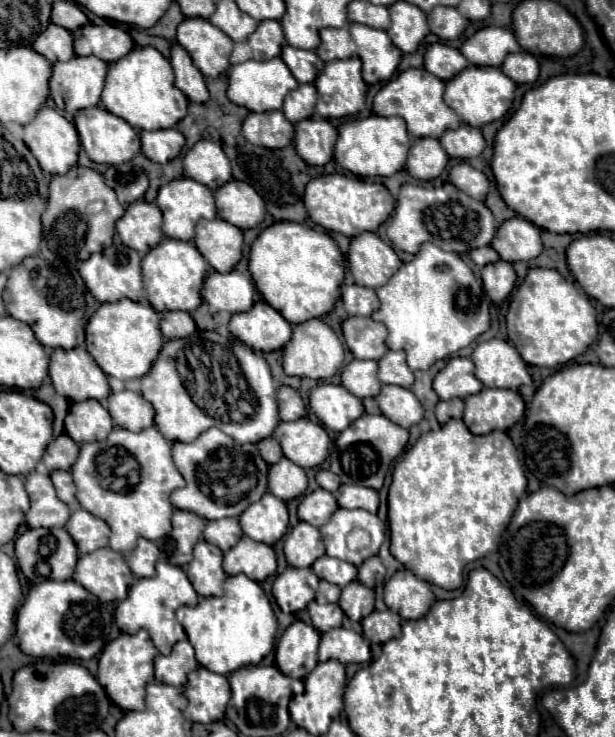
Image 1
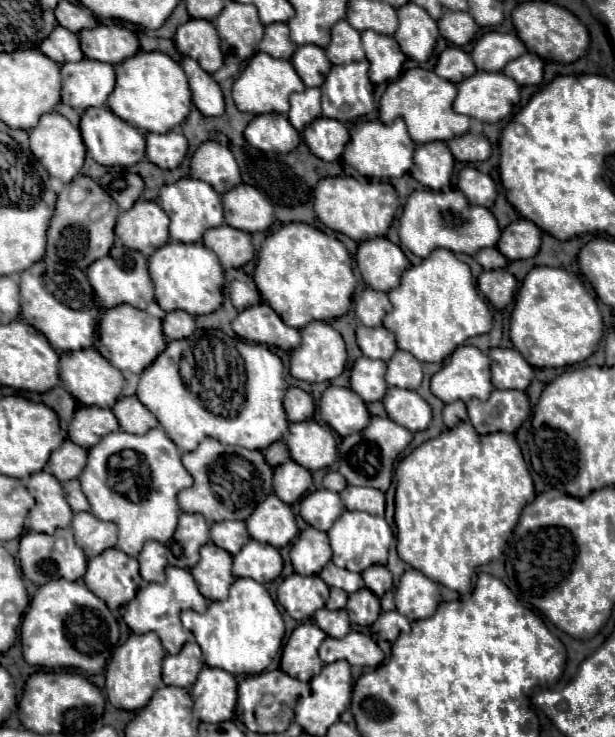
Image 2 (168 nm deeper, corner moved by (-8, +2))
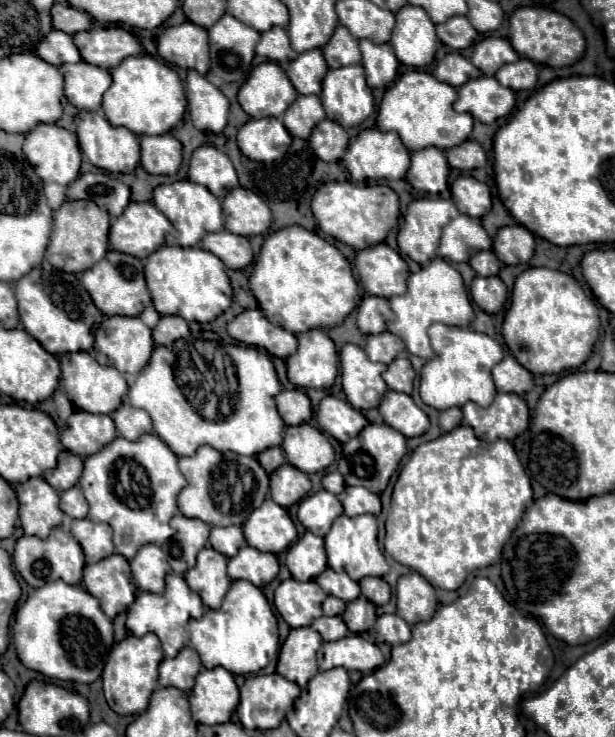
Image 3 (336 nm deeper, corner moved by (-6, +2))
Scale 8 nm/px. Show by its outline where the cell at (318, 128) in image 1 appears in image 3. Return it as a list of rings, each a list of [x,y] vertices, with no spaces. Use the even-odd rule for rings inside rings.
[[[322,120],[312,130],[310,146],[320,160],[338,162],[348,148],[348,134],[340,124],[336,124],[332,120]]]

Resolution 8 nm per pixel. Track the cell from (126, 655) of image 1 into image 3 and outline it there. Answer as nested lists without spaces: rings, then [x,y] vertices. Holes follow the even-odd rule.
[[[130,634],[112,648],[112,656],[108,656],[108,664],[102,672],[102,682],[106,702],[116,714],[142,714],[148,708],[150,696],[158,686],[158,666],[162,658],[164,652],[156,634],[146,634],[142,638]]]

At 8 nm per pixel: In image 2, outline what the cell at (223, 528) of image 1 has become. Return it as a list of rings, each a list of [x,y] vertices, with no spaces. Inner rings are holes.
[[[224,520],[224,522],[212,524],[210,540],[216,546],[224,548],[226,552],[236,554],[242,548],[242,544],[246,544],[250,540],[250,534],[242,520]]]

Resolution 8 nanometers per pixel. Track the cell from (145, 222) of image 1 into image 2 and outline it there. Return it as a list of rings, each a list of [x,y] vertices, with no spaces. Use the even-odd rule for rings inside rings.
[[[140,198],[130,210],[120,214],[115,225],[115,235],[126,248],[134,248],[144,256],[150,256],[168,242],[168,224],[170,218],[156,202]]]

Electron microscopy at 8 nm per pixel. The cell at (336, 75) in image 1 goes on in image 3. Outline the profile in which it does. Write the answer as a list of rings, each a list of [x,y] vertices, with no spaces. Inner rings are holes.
[[[360,64],[328,70],[322,82],[320,100],[326,118],[336,120],[344,128],[358,126],[374,112],[374,96]]]

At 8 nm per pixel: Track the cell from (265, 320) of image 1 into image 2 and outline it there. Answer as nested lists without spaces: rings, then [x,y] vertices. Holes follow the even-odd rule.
[[[266,302],[242,310],[232,322],[232,328],[244,340],[276,346],[282,350],[294,350],[300,340],[298,330],[286,326]]]

